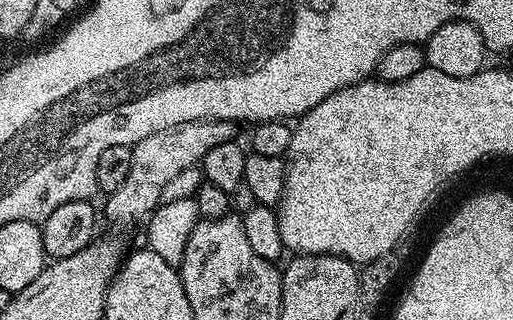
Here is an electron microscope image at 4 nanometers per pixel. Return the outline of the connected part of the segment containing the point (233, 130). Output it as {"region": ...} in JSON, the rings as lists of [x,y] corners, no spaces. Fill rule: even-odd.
{"region":[[[208,119],[202,123],[184,123],[178,127],[169,127],[165,131],[151,133],[143,141],[134,143],[131,148],[131,169],[127,169],[127,181],[119,189],[108,192],[103,207],[103,219],[113,227],[129,227],[136,219],[144,220],[153,214],[162,202],[161,190],[172,179],[177,179],[188,167],[196,168],[204,155],[217,145],[231,142],[238,138],[238,124]]]}

